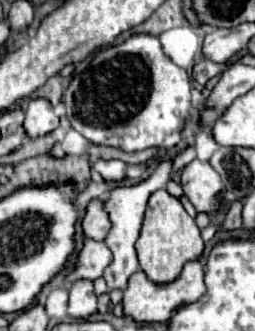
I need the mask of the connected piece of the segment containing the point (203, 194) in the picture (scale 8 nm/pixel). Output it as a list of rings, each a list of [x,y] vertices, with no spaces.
[[[193,159],[181,171],[181,187],[197,211],[215,213],[221,203],[217,193],[223,189],[219,173],[209,165],[209,161]]]

